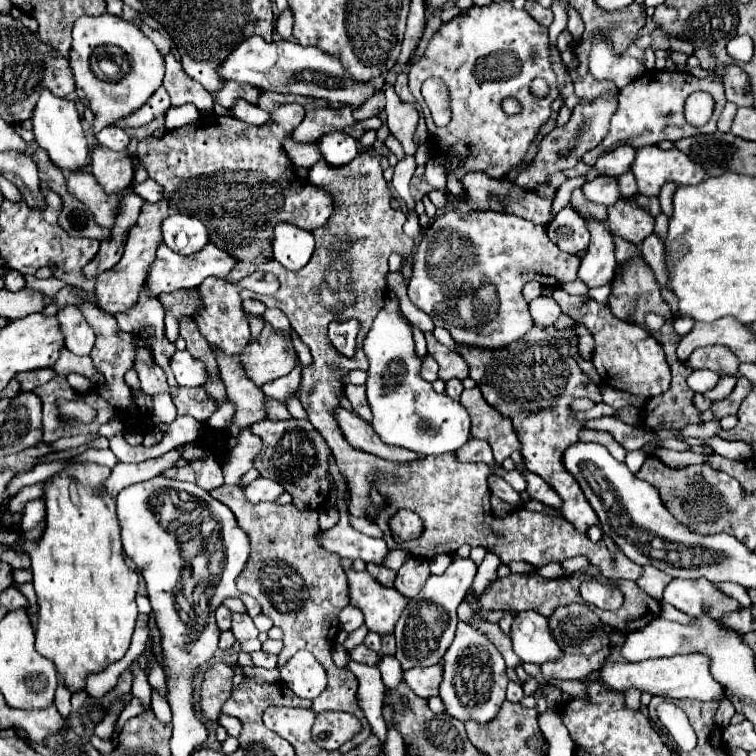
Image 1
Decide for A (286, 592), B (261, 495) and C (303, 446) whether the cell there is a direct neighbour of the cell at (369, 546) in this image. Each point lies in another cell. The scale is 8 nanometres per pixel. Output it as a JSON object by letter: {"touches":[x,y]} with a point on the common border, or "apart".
{"A":{"touches":[328,549]},"B":"apart","C":{"touches":[327,461]}}

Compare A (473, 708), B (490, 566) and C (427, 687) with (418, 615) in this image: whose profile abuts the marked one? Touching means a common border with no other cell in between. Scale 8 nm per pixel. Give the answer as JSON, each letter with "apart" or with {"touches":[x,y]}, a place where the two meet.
{"A":{"touches":[448,646]},"B":{"touches":[474,576]},"C":{"touches":[422,666]}}

